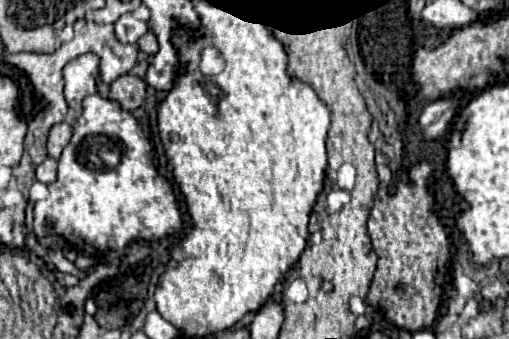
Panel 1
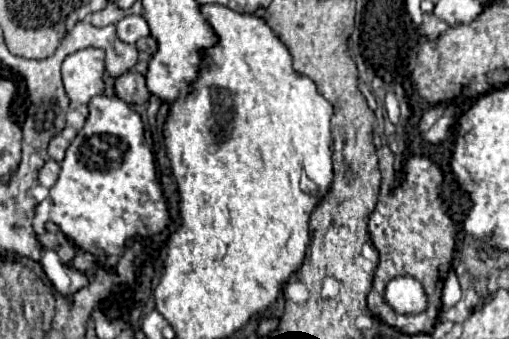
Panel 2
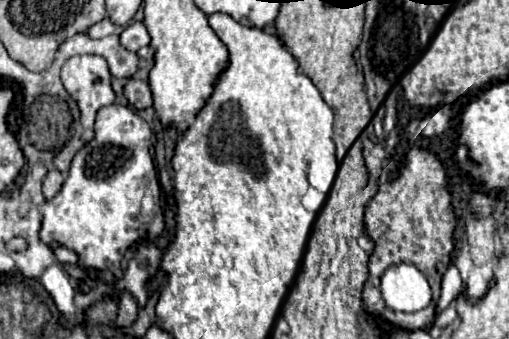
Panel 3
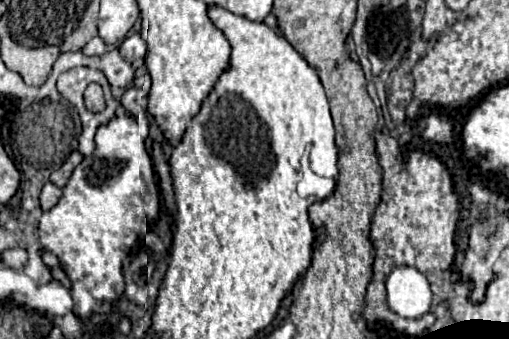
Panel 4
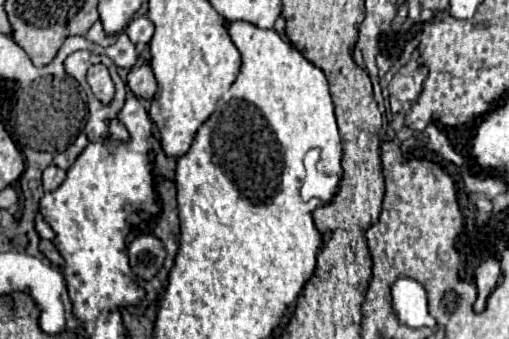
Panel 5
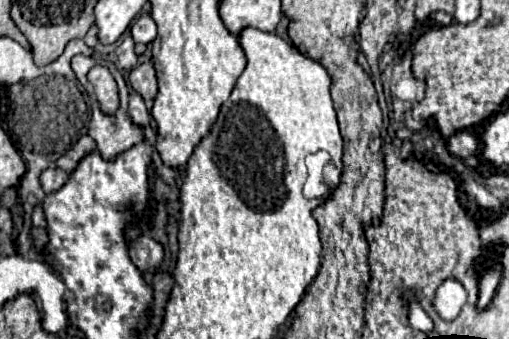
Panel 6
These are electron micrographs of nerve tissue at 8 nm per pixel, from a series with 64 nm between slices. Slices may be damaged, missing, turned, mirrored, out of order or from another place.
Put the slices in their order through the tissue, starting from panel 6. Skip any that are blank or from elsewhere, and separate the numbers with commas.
6, 5, 4, 3, 2, 1

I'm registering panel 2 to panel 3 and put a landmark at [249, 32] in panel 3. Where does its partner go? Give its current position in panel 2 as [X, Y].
[246, 23]

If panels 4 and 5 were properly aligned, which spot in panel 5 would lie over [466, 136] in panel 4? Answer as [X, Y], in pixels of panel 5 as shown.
[468, 143]

